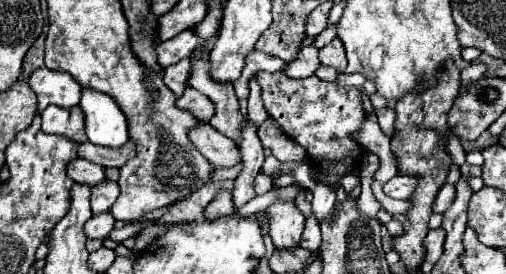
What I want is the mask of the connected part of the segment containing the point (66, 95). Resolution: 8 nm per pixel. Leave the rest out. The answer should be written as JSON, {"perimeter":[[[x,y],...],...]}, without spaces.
{"perimeter":[[[40,67],[30,73],[26,83],[32,87],[32,91],[38,97],[36,113],[40,113],[48,105],[58,105],[64,109],[70,109],[78,105],[82,87],[70,73],[52,71],[48,67]]]}

